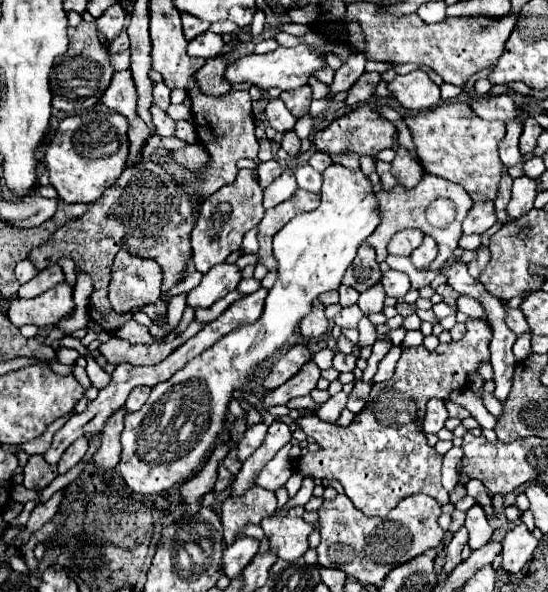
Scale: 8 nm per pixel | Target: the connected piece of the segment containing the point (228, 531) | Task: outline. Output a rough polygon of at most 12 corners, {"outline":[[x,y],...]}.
{"outline":[[263,487],[223,503],[225,543],[249,523],[273,515],[277,497]]}

